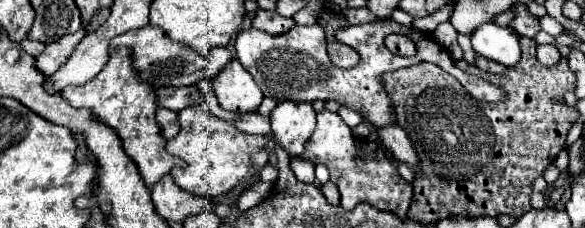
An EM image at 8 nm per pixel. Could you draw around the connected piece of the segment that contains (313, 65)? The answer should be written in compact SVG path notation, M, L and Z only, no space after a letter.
M387 18L387 20L373 22L373 24L349 26L345 30L339 30L335 34L335 40L351 46L361 56L359 64L349 68L349 70L329 64L327 40L325 40L325 32L321 30L319 24L313 24L313 26L297 26L295 24L289 32L277 34L277 36L267 34L263 30L257 30L257 28L249 28L249 30L243 30L237 34L235 50L237 50L237 58L241 60L245 70L255 78L257 86L261 88L261 92L265 96L269 96L277 102L285 102L285 100L291 100L291 102L315 102L315 100L329 102L329 100L335 100L341 106L349 106L355 112L359 112L375 128L381 128L389 122L395 122L395 110L389 102L389 96L385 96L385 90L381 84L381 74L393 72L399 68L407 68L407 66L413 66L419 62L433 62L433 64L441 66L445 72L449 72L459 82L463 82L465 90L477 100L505 100L507 98L507 94L497 84L491 84L479 76L473 76L473 74L467 74L467 72L455 68L449 52L445 48L441 48L431 36L423 36L419 40L417 54L411 58L391 54L387 50L387 46L383 44L383 40L385 40L385 36L389 36L393 32L409 34L409 28Z

